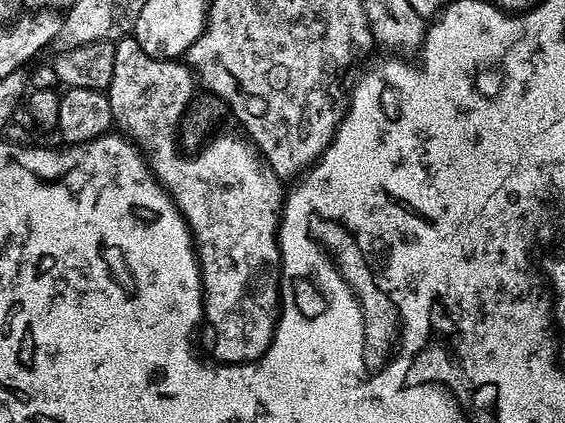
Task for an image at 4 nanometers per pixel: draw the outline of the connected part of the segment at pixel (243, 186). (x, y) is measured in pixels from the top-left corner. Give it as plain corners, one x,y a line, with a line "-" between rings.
125,36
119,39
119,41
115,43
115,48
114,76
110,80
106,91
108,99
110,100
110,108
112,109
112,121
118,127
119,133
131,139
136,149
144,155
144,160
148,163
148,169
155,174
157,183
168,191
169,198
171,198
177,210
179,210
180,214
184,217
184,222
188,225
188,231
192,234
196,260
200,264
200,285
204,295
202,314
206,322
212,325
213,332
216,333
215,361
220,364
239,364
241,362
254,362
263,359
264,353
268,351
268,346
272,343
272,337
276,331
276,320
282,309
280,304
280,239
278,237
278,231
280,228
280,216
284,209
284,199
286,197
285,183
276,174
276,171
268,165
267,161
261,157
255,145
243,137
240,137
241,139
216,138
201,154
196,154
193,158
183,158
183,156
180,155
179,148
176,147
176,138
178,139
179,118
187,102
191,99
192,82
194,86
193,71
180,60
150,57
138,46
132,36

